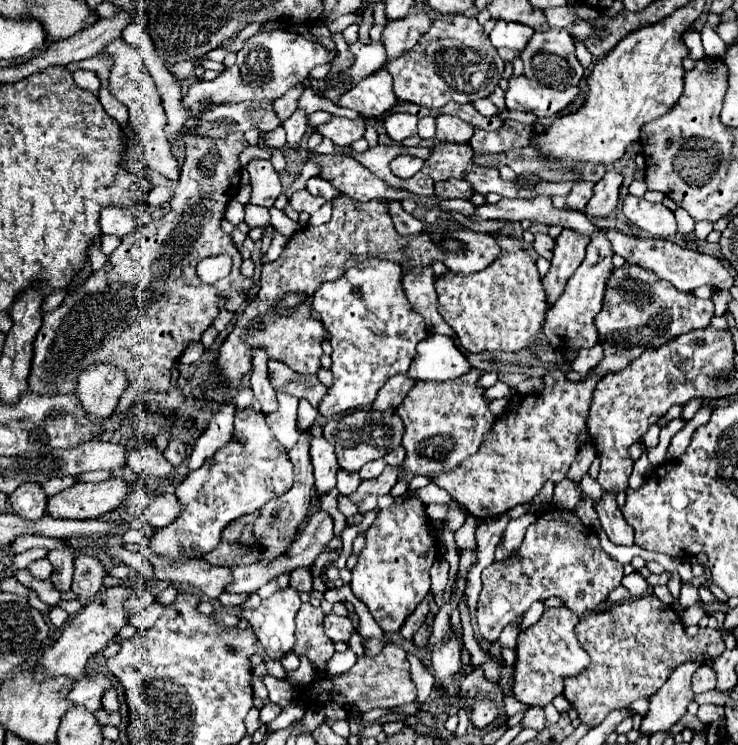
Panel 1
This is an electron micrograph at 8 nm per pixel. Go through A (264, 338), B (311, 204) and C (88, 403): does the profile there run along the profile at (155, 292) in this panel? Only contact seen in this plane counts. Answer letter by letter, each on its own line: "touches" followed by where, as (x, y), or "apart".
A: touches (243, 305)
B: apart
C: touches (96, 366)

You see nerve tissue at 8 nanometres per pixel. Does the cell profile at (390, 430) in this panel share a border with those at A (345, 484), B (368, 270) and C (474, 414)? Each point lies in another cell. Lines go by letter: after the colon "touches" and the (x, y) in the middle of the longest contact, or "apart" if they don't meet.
A: touches (347, 470)
B: touches (347, 411)
C: touches (403, 425)

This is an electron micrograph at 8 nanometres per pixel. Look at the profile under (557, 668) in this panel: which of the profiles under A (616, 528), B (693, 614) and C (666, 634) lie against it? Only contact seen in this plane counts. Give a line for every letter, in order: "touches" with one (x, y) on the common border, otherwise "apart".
A: apart
B: apart
C: touches (583, 649)

